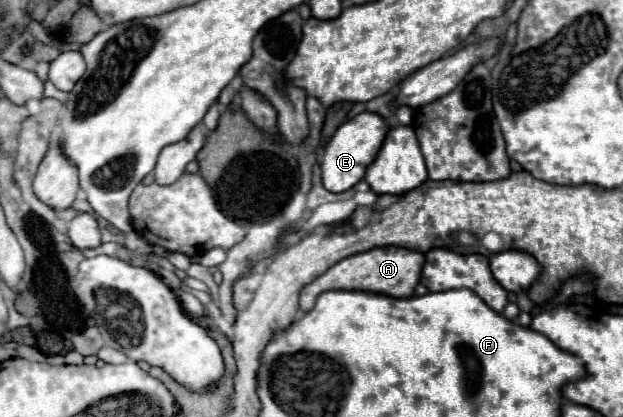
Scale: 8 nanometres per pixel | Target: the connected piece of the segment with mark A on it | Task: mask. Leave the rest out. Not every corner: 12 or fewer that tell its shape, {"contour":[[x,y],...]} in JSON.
{"contour":[[372,248],[302,288],[308,312],[326,290],[412,296],[424,254]]}

